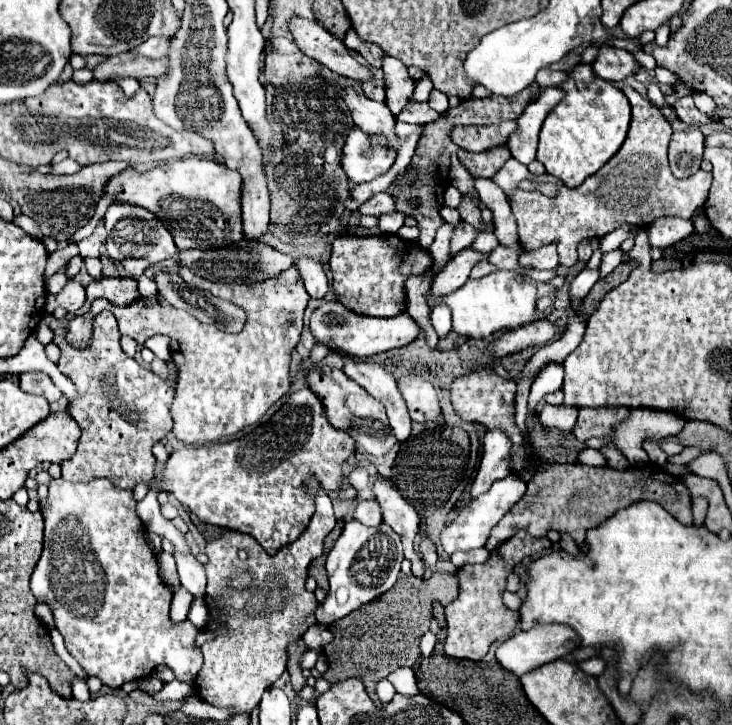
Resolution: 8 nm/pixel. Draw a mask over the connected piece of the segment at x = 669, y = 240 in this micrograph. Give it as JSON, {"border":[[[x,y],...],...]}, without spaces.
{"border":[[[676,216],[660,218],[658,222],[652,222],[648,226],[648,244],[652,248],[668,248],[692,234],[694,226],[690,220],[682,220]]]}

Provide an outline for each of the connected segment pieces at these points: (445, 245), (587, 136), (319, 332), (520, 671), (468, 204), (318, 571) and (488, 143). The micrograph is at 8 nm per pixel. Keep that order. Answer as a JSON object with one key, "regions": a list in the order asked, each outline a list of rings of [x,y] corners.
{"regions":[[[[442,224],[438,228],[436,238],[434,238],[432,246],[428,248],[430,256],[434,260],[434,266],[442,266],[450,258],[450,240],[452,240],[452,234],[454,234],[454,226],[450,226],[450,224]]],[[[578,63],[570,70],[570,76],[568,82],[560,84],[566,90],[566,100],[562,100],[542,124],[536,160],[564,186],[576,188],[598,172],[624,144],[630,126],[630,104],[620,88],[598,78],[592,66]]],[[[332,300],[332,302],[320,304],[312,312],[310,332],[312,332],[314,340],[324,344],[330,352],[336,352],[342,356],[350,354],[356,358],[364,358],[364,356],[374,356],[374,354],[410,344],[418,336],[420,328],[408,314],[398,314],[392,318],[372,318],[372,316],[356,314],[350,308],[346,308],[344,304],[340,304],[338,300]]],[[[538,624],[538,626],[530,628],[530,630],[518,632],[512,638],[508,638],[506,642],[502,642],[496,648],[496,660],[502,664],[504,670],[508,670],[516,678],[520,678],[526,672],[530,672],[534,668],[540,668],[542,664],[548,664],[550,660],[558,660],[558,658],[566,656],[576,646],[578,646],[578,636],[568,626],[562,626],[562,624]]],[[[470,194],[462,196],[462,202],[460,202],[460,206],[458,206],[458,214],[462,216],[464,222],[472,224],[474,228],[480,226],[480,220],[482,220],[482,218],[480,218],[480,204],[478,204]]],[[[324,556],[316,558],[316,560],[310,564],[308,574],[310,574],[312,578],[316,578],[316,582],[318,582],[320,588],[324,588],[324,590],[328,588],[328,582],[326,582],[326,570],[324,570]]],[[[506,120],[492,126],[456,126],[450,138],[454,144],[468,152],[486,152],[494,146],[506,146],[510,134],[516,130],[516,120]]]]}

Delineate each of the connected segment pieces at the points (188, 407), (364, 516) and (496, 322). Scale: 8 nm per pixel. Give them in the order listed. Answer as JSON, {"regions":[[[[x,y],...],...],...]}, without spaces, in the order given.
{"regions":[[[[180,266],[178,274],[186,280],[186,284],[208,290],[216,298],[230,298],[230,302],[240,306],[248,316],[244,330],[238,334],[228,334],[228,332],[218,330],[214,324],[202,324],[194,316],[190,316],[182,310],[176,310],[170,304],[164,304],[164,298],[160,298],[160,296],[138,298],[136,302],[132,302],[128,306],[116,306],[104,298],[96,298],[92,302],[88,314],[76,316],[70,322],[66,338],[72,346],[84,348],[88,344],[88,338],[92,332],[92,320],[102,310],[110,310],[118,320],[120,334],[134,338],[138,344],[144,344],[150,336],[156,336],[156,334],[168,336],[172,360],[178,368],[176,394],[174,394],[174,402],[170,406],[170,414],[174,420],[172,434],[176,436],[176,440],[180,440],[184,444],[200,446],[206,442],[218,442],[224,436],[234,436],[242,428],[256,424],[288,392],[288,388],[290,388],[290,358],[292,358],[292,350],[296,348],[296,344],[300,340],[302,316],[304,316],[306,304],[310,300],[310,294],[302,286],[302,278],[298,278],[298,272],[294,270],[294,266],[290,266],[290,270],[282,272],[280,276],[272,278],[272,280],[266,280],[262,284],[214,284],[214,282],[198,276],[188,266]]],[[[356,498],[354,518],[360,520],[362,524],[366,524],[366,526],[378,526],[382,522],[380,504],[374,498],[372,500],[360,500],[360,498]]],[[[496,270],[478,280],[468,278],[466,284],[456,292],[442,298],[428,296],[426,300],[430,310],[434,310],[440,302],[446,304],[452,312],[452,330],[458,336],[466,336],[466,338],[488,338],[502,328],[518,328],[522,324],[534,322],[538,316],[536,284],[528,276],[508,270]]]]}

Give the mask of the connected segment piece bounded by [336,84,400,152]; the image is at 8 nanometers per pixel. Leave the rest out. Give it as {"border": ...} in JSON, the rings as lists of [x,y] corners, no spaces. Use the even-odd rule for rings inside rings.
{"border":[[[336,84],[336,90],[346,100],[346,106],[350,108],[356,126],[368,136],[380,136],[382,134],[388,140],[388,146],[398,152],[400,138],[394,132],[396,118],[386,108],[386,104],[378,104],[378,102],[366,98],[366,96],[356,94],[352,88],[344,88],[344,86],[338,86],[338,84]]]}

